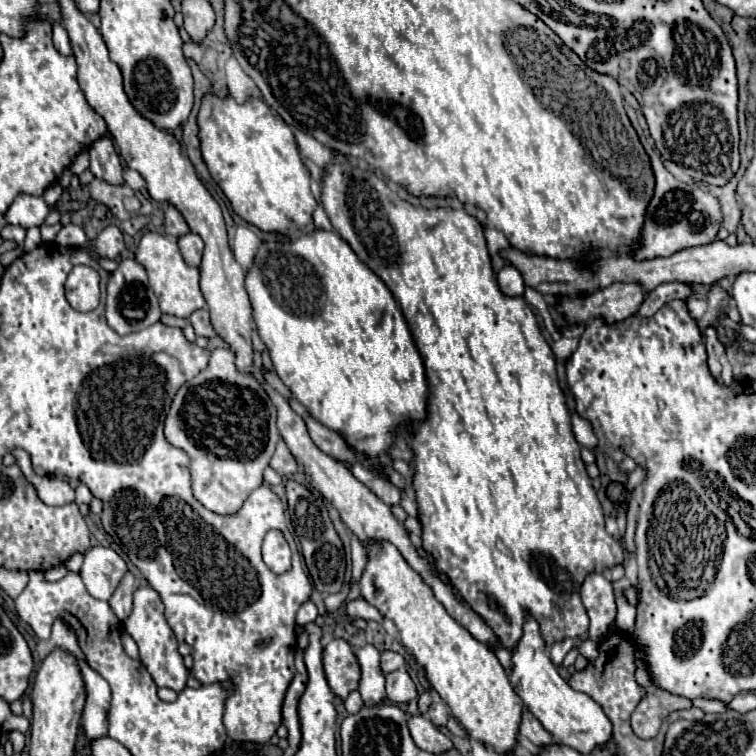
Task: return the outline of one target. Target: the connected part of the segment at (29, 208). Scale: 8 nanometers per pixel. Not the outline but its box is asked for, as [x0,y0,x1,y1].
[4,193,50,229]

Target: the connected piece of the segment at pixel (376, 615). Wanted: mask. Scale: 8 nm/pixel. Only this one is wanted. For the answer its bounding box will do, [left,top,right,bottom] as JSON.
[346,599,384,623]

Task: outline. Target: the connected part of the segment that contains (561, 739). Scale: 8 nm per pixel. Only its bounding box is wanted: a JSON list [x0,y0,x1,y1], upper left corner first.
[510,619,612,755]

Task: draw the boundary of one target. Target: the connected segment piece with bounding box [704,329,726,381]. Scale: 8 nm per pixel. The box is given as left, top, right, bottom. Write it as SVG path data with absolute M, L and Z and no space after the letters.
M706 329L704 333L704 343L706 343L706 351L708 351L708 367L710 373L716 381L720 381L722 375L722 365L720 365L720 357L726 353L726 347L722 345L722 341L718 339L714 329Z

